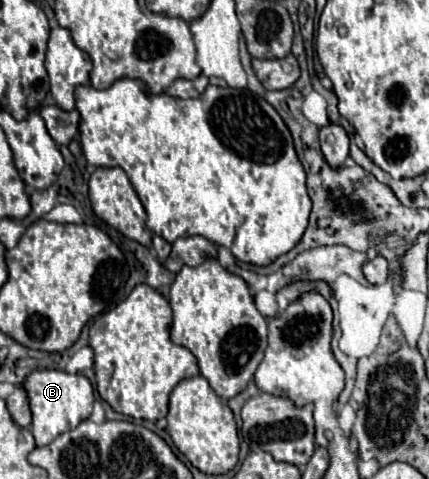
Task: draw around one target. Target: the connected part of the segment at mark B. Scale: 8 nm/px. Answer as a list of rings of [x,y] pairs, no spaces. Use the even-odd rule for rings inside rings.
[[[34,370],[22,382],[22,388],[28,394],[30,410],[32,410],[32,436],[38,446],[50,444],[64,430],[76,428],[82,420],[92,414],[94,406],[94,388],[90,388],[90,380],[82,374],[68,374],[62,370]]]

